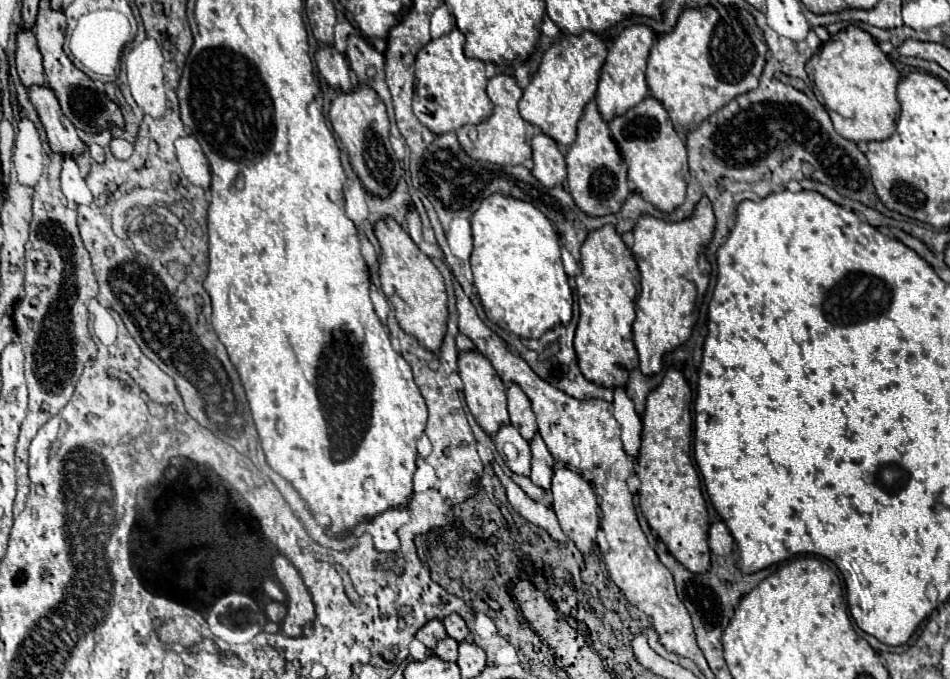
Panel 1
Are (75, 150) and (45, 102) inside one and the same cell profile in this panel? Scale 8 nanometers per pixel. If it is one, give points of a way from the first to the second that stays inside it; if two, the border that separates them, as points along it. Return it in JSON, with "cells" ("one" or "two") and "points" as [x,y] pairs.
{"cells":"one","points":[[77,149],[70,145]]}

